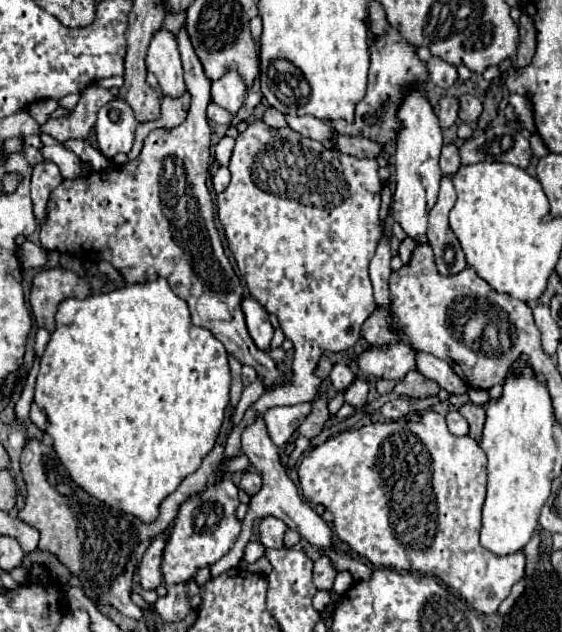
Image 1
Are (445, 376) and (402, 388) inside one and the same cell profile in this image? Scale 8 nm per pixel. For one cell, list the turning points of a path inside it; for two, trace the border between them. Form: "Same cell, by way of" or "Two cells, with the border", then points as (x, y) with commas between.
Two cells, with the border (417, 370), (419, 371), (419, 373), (425, 375), (425, 377), (428, 377), (429, 379), (436, 381), (440, 385), (440, 388)

